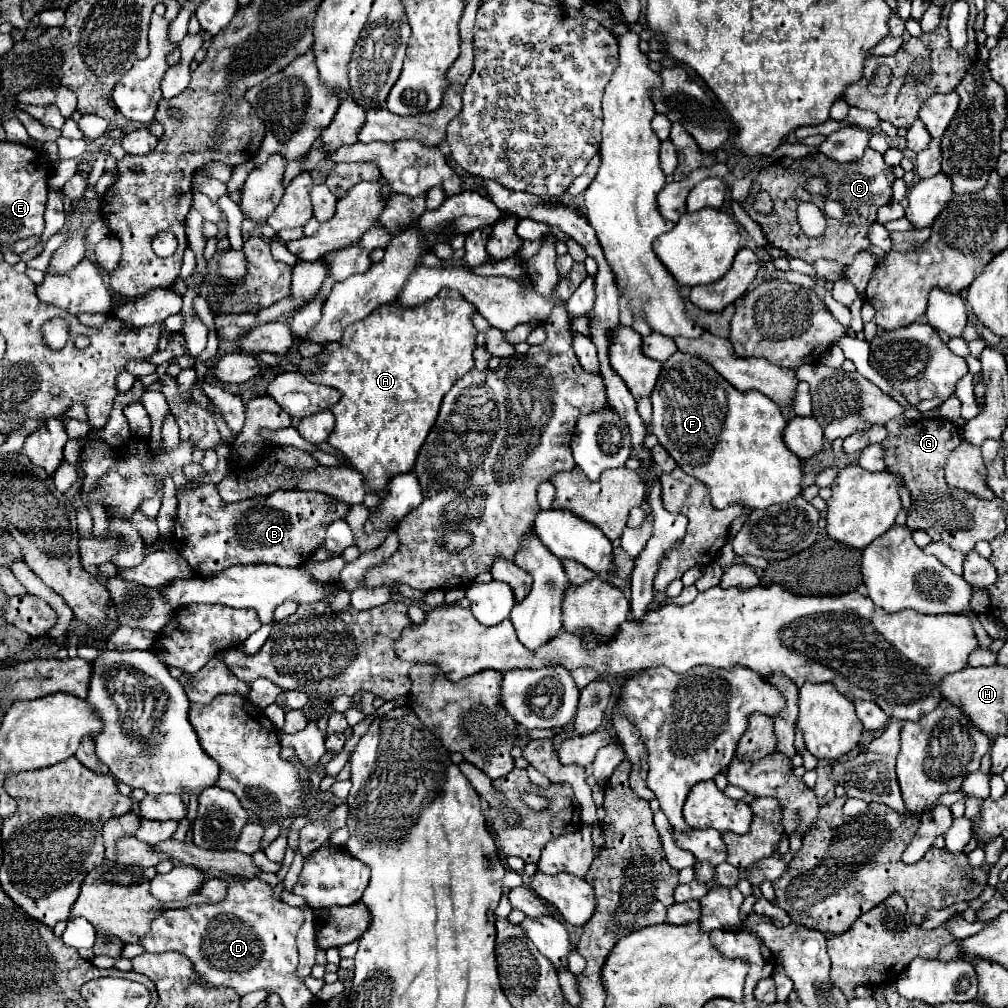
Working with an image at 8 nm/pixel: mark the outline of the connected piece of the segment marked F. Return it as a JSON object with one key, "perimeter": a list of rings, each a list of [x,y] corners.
{"perimeter":[[[678,350],[662,364],[650,400],[654,406],[654,436],[688,476],[710,488],[714,508],[732,504],[742,504],[750,510],[768,508],[788,502],[802,492],[804,470],[800,458],[782,440],[788,420],[764,394],[736,390],[708,362]]]}

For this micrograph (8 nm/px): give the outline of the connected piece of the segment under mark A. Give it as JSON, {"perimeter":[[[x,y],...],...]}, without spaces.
{"perimeter":[[[442,288],[432,300],[412,308],[400,306],[398,302],[384,304],[364,320],[350,324],[342,340],[326,344],[320,356],[302,360],[302,366],[314,366],[314,370],[304,372],[310,382],[334,386],[342,392],[342,400],[330,408],[336,416],[336,426],[328,442],[348,458],[352,468],[362,472],[366,484],[374,492],[386,488],[392,476],[412,470],[418,450],[436,422],[444,394],[458,378],[474,368],[472,352],[476,348],[478,334],[472,324],[474,312],[476,308],[472,308],[460,292],[446,288]]]}

